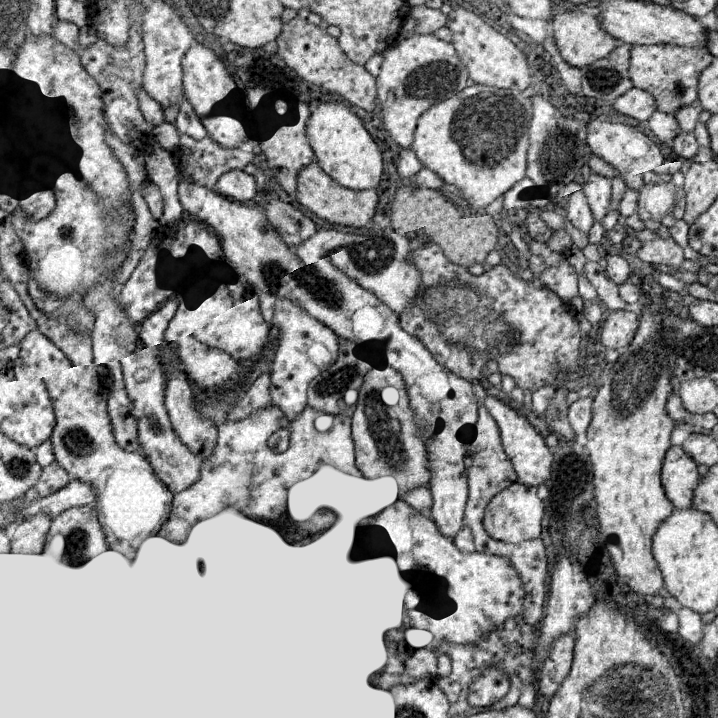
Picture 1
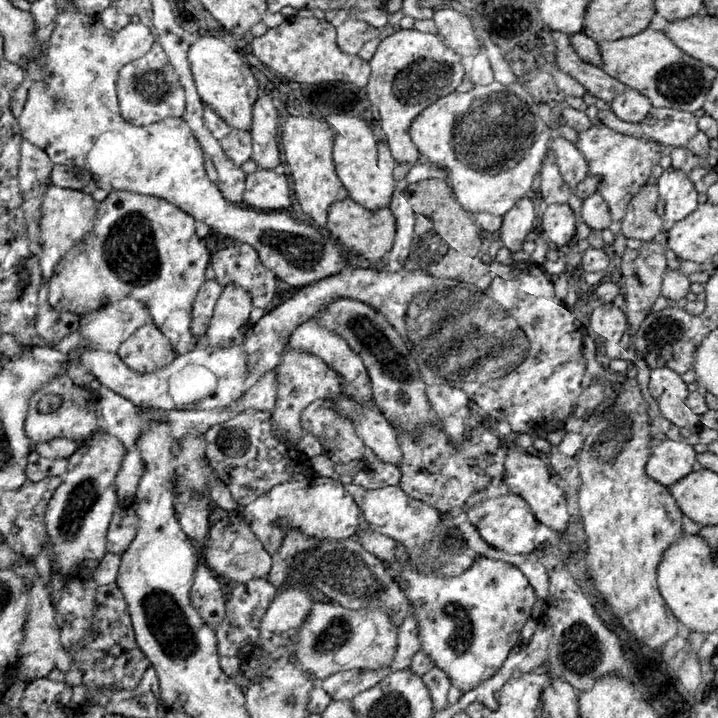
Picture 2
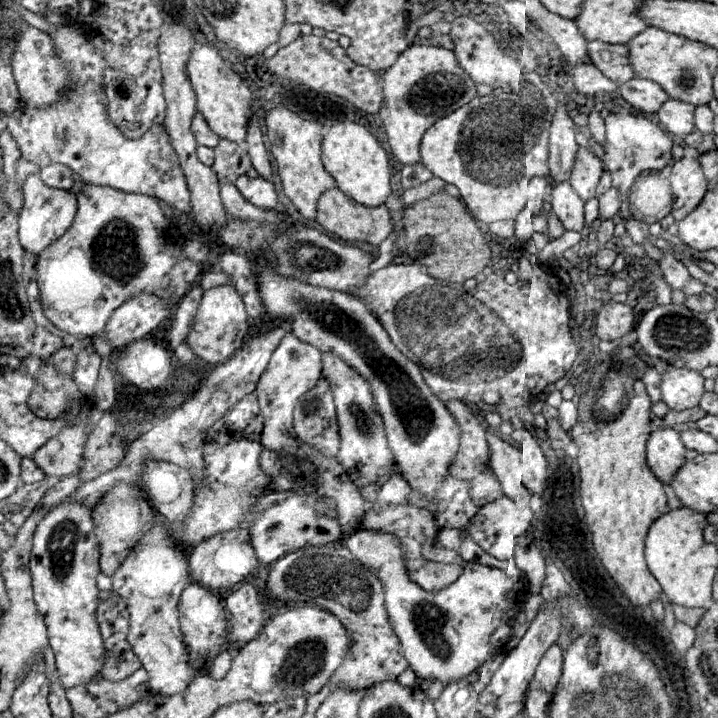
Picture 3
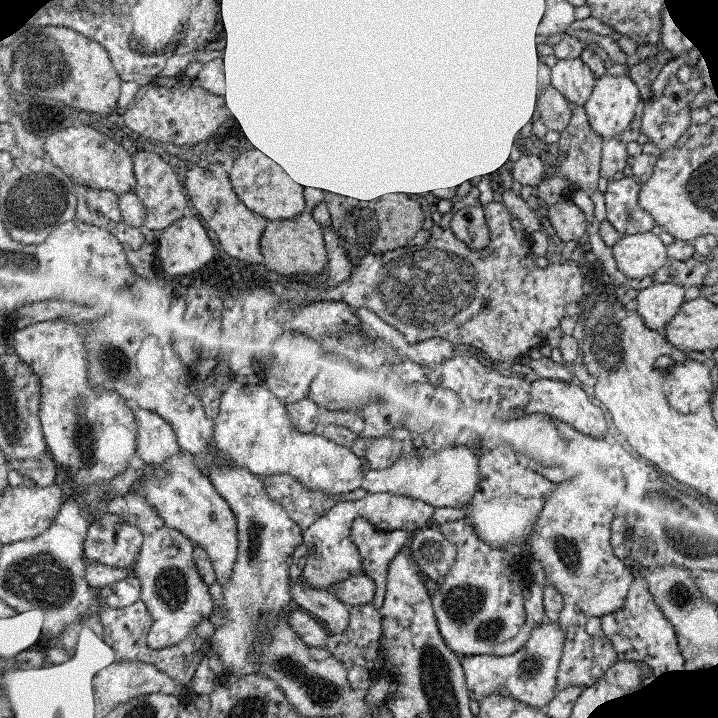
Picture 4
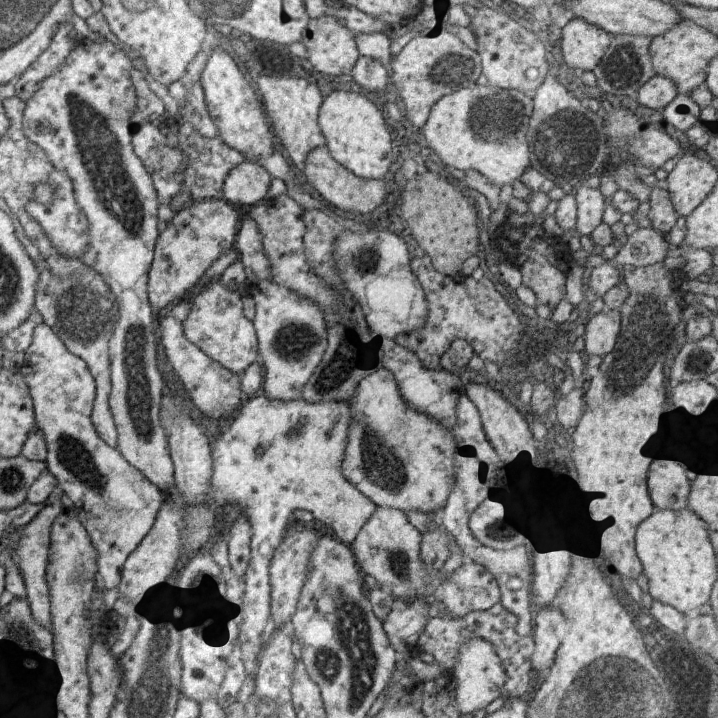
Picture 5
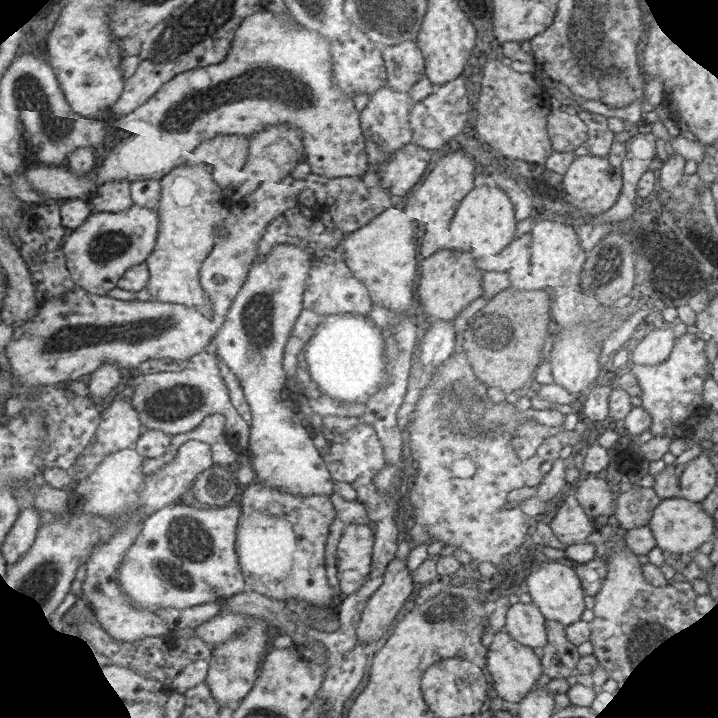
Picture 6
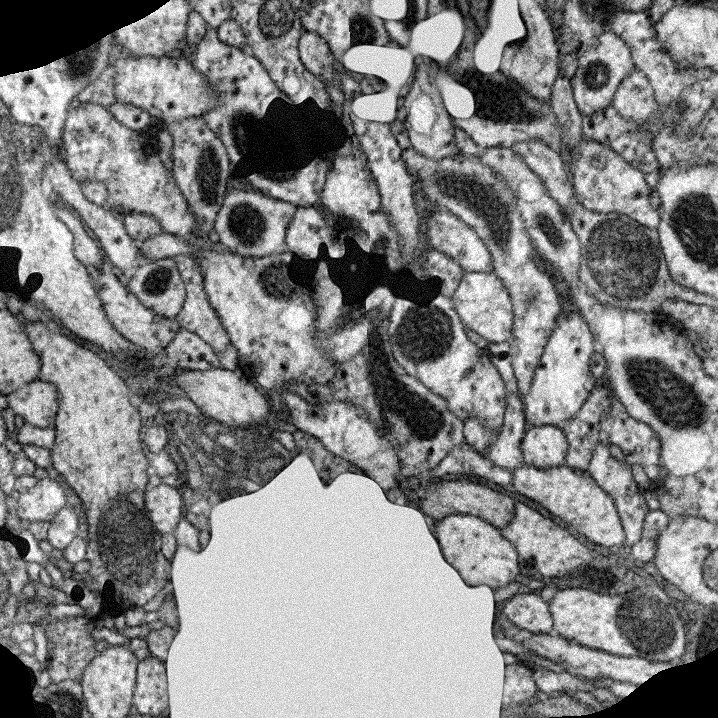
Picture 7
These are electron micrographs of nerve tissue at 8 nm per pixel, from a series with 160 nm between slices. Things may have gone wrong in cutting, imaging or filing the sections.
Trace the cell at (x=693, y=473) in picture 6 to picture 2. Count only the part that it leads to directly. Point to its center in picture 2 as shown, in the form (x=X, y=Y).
(x=681, y=197)

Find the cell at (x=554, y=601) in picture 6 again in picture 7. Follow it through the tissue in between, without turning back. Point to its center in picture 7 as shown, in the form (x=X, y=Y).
(x=41, y=503)

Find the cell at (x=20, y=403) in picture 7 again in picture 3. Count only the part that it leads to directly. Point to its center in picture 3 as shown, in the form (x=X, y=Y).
(x=666, y=453)

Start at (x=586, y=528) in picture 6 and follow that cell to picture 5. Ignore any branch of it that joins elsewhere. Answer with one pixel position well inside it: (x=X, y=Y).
(x=600, y=336)

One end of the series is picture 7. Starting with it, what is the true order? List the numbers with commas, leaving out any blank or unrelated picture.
7, 5, 1, 3, 2, 4, 6

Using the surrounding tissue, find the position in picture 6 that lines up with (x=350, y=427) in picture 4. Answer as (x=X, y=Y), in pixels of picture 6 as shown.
(x=303, y=370)

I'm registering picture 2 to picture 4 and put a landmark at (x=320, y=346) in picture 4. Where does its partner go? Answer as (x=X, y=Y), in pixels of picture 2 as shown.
(x=344, y=341)

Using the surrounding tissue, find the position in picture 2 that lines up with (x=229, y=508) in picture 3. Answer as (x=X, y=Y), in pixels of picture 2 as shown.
(x=238, y=504)

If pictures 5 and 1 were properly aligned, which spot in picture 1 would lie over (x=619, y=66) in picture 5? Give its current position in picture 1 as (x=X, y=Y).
(x=606, y=70)

